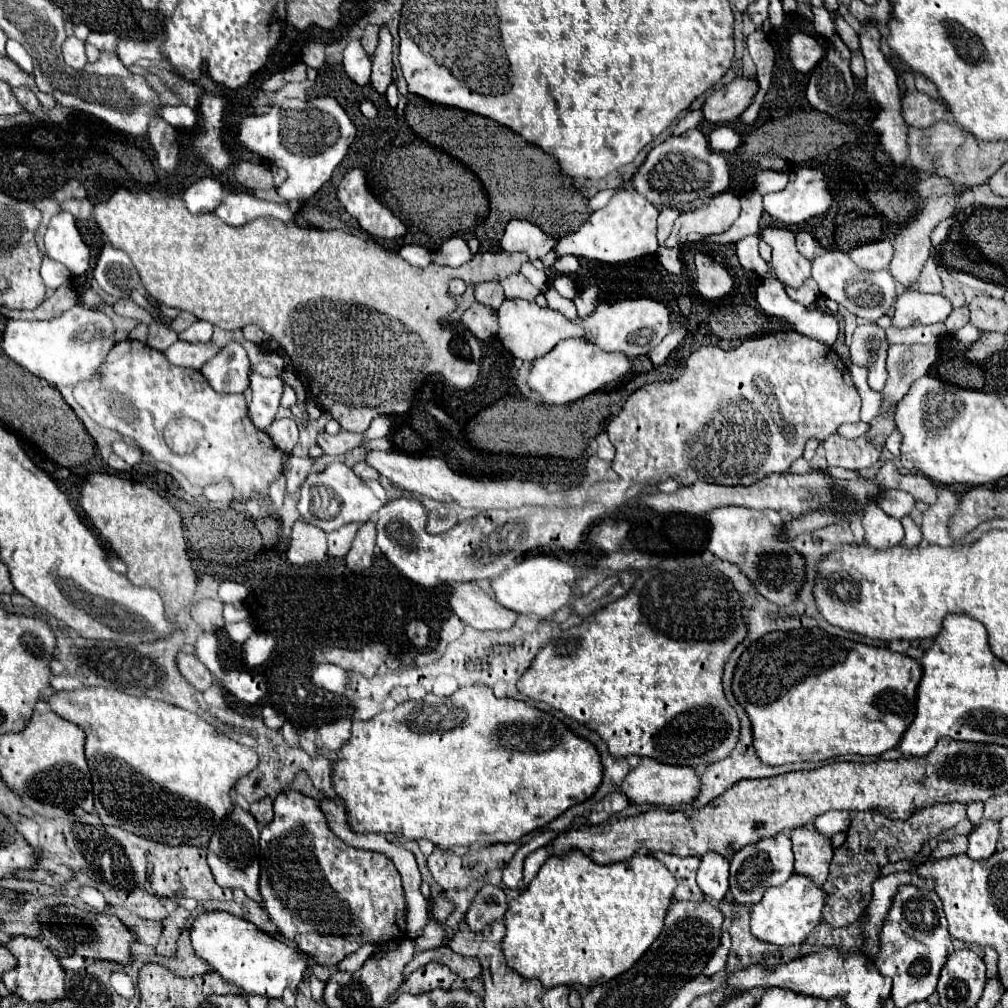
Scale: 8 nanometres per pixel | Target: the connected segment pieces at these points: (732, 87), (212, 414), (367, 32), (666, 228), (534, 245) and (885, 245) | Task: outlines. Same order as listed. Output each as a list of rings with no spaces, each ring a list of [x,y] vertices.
[[[755,75],[735,77],[731,83],[713,91],[707,97],[705,105],[701,107],[705,113],[705,119],[711,123],[729,123],[737,119],[753,103],[757,89],[759,85]]]
[[[125,339],[117,343],[105,365],[105,377],[93,383],[81,383],[73,389],[77,403],[87,411],[87,415],[101,427],[113,429],[123,437],[135,441],[143,451],[147,451],[157,461],[171,465],[181,471],[189,483],[207,487],[219,481],[229,481],[233,485],[231,507],[245,503],[253,493],[267,493],[269,485],[283,475],[291,453],[281,451],[267,433],[259,431],[249,419],[249,405],[243,395],[219,395],[211,389],[201,371],[175,367],[167,363],[161,351],[151,349],[141,341]]]
[[[368,25],[363,31],[363,47],[365,47],[365,51],[369,53],[369,57],[372,58],[373,53],[375,52],[378,39],[379,39],[379,27],[375,25]]]
[[[669,207],[661,209],[661,213],[659,213],[659,233],[657,233],[661,247],[665,247],[665,241],[671,235],[671,229],[673,229],[673,223],[675,223],[677,217],[679,217],[677,209],[669,209]]]
[[[511,219],[507,223],[505,235],[501,239],[501,247],[505,251],[517,251],[517,253],[525,253],[531,261],[535,259],[543,259],[545,255],[549,255],[559,239],[543,233],[539,227],[521,221],[521,219]]]
[[[889,239],[873,241],[848,251],[849,256],[863,269],[887,269],[893,258],[893,245]]]

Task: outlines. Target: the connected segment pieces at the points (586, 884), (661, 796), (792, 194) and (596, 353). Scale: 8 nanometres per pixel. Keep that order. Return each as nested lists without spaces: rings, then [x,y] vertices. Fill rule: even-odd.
[[[571,849],[561,857],[549,857],[531,885],[521,891],[505,913],[503,955],[507,967],[517,969],[523,979],[537,979],[545,989],[555,985],[585,985],[593,987],[625,973],[651,947],[663,929],[663,917],[671,905],[675,879],[669,869],[651,855],[635,853],[627,861],[599,865],[581,849]]]
[[[641,759],[635,769],[625,777],[623,785],[619,787],[621,793],[627,795],[631,805],[683,805],[693,803],[699,795],[699,777],[695,775],[693,767],[677,767],[657,763],[653,759]]]
[[[799,169],[791,175],[787,187],[779,193],[763,195],[763,211],[783,225],[799,225],[815,215],[825,213],[831,207],[831,193],[827,191],[827,171],[825,169]]]
[[[563,339],[559,341],[547,355],[537,357],[531,363],[531,371],[527,377],[529,389],[541,395],[543,403],[549,405],[563,405],[575,399],[581,399],[599,387],[625,377],[631,369],[631,361],[623,353],[605,353],[593,343],[577,341],[577,339]]]

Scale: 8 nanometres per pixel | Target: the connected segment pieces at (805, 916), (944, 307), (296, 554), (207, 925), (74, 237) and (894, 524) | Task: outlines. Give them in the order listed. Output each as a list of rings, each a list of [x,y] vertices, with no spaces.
[[[795,873],[785,885],[769,887],[763,895],[763,901],[751,907],[751,933],[757,939],[775,945],[801,945],[823,921],[821,909],[825,905],[825,899],[827,893],[823,893],[823,887],[815,885],[809,877]]]
[[[905,291],[895,303],[893,325],[931,325],[937,321],[945,321],[951,315],[951,311],[953,307],[949,299],[945,299],[943,295]]]
[[[295,521],[287,557],[293,565],[319,563],[327,555],[327,533],[305,521]]]
[[[225,911],[201,913],[191,929],[189,939],[193,951],[227,983],[239,987],[245,995],[261,995],[279,999],[287,987],[295,989],[307,969],[307,957],[287,943],[259,931],[253,923]]]
[[[59,211],[51,217],[45,233],[45,251],[51,259],[63,263],[75,275],[83,275],[89,269],[89,247],[83,243],[81,233],[75,227],[75,219],[67,211]]]
[[[877,503],[865,507],[863,529],[865,529],[865,543],[873,549],[887,549],[903,541],[903,527],[899,519],[887,515]]]

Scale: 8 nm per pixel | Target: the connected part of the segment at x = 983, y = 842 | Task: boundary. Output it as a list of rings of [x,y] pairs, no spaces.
[[[995,819],[993,821],[983,821],[979,827],[975,827],[975,831],[969,837],[967,855],[975,861],[987,859],[995,851],[999,831],[1001,831],[1001,827],[999,827],[999,821],[995,821]]]

